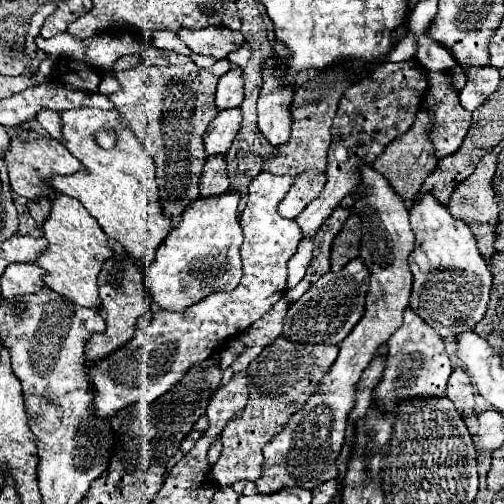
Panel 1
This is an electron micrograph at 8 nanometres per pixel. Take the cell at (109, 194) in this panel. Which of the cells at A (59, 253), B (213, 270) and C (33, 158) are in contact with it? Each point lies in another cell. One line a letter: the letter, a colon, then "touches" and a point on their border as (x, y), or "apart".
A: touches (88, 212)
B: touches (158, 247)
C: touches (66, 174)

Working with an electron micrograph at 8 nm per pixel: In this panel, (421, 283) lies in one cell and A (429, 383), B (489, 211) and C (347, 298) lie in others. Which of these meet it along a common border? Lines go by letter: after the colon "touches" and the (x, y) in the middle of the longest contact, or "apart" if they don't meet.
A: touches (425, 323)
B: touches (470, 232)
C: apart

